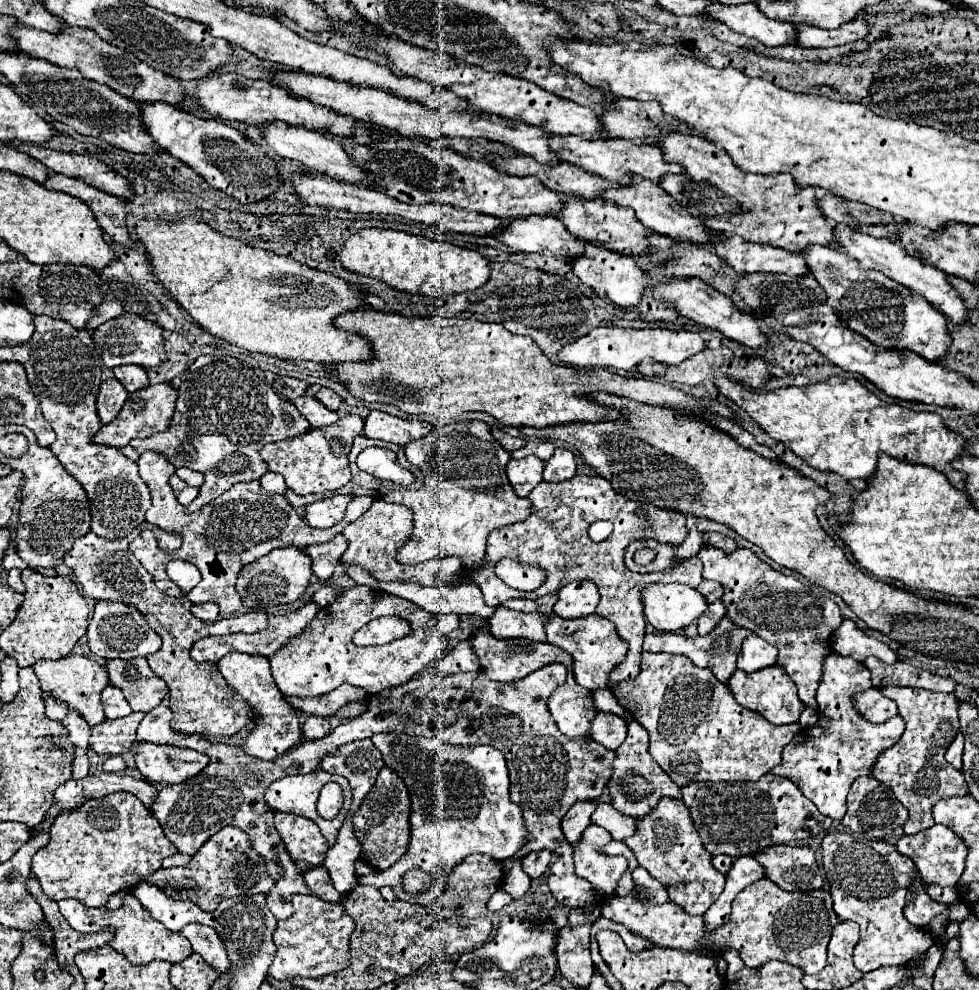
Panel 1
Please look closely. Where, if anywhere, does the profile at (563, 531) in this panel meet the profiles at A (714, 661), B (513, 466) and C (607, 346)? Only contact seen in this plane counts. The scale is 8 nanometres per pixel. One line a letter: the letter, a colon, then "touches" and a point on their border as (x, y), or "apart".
A: touches (642, 643)
B: touches (533, 488)
C: apart

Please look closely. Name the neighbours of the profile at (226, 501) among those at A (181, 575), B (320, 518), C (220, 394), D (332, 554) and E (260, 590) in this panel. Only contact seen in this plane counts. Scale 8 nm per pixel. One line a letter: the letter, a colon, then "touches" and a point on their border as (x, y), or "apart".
A: touches (175, 582)
B: touches (329, 526)
C: touches (217, 496)
D: touches (322, 542)
E: touches (257, 560)

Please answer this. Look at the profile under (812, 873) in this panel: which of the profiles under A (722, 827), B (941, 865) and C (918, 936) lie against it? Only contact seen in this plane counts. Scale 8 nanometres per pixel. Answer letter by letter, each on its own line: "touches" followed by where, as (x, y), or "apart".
A: touches (774, 844)
B: apart
C: touches (821, 872)

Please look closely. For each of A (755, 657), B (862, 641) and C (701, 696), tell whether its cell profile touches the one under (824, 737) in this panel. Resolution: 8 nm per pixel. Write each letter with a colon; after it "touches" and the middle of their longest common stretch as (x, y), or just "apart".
A: apart
B: touches (848, 656)
C: touches (782, 750)

